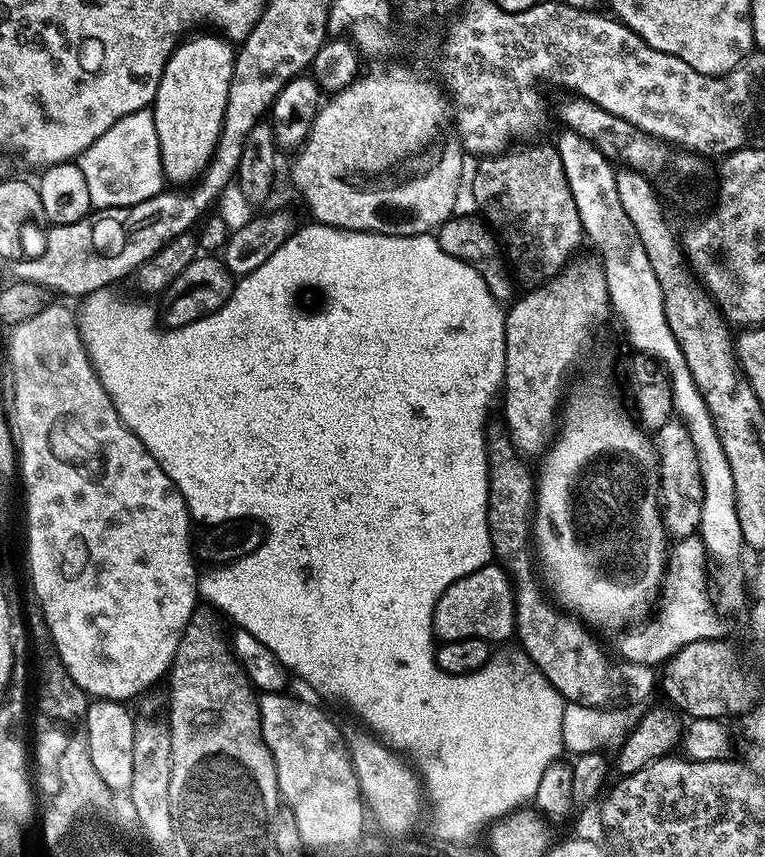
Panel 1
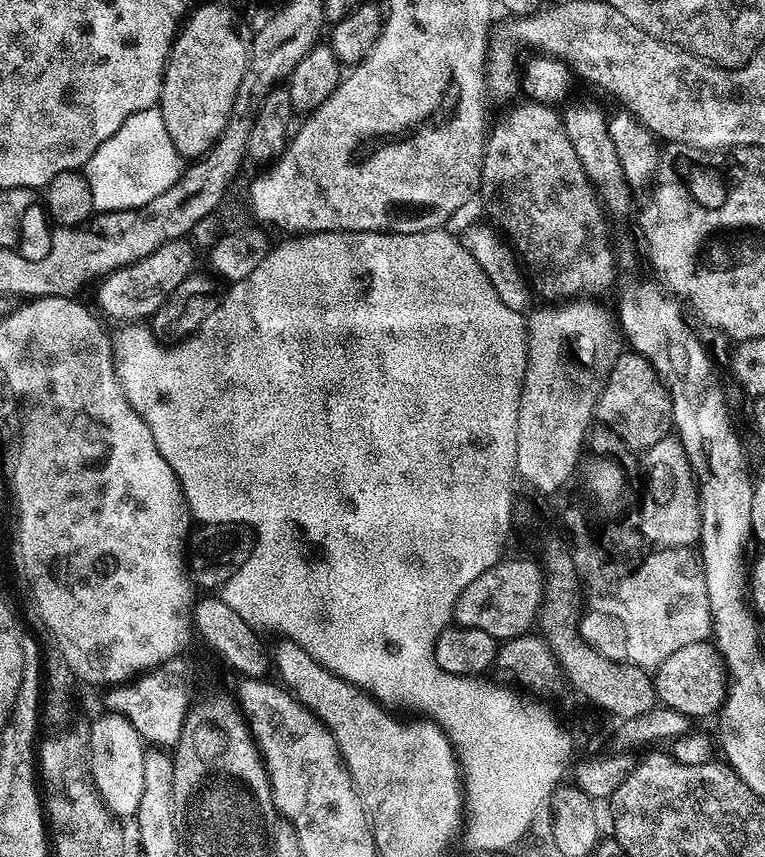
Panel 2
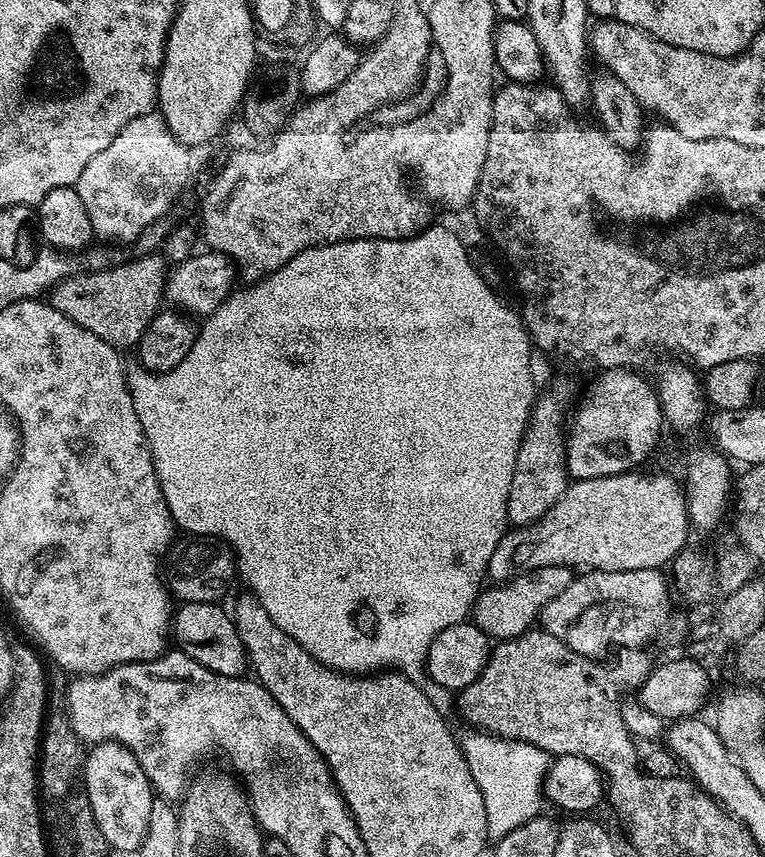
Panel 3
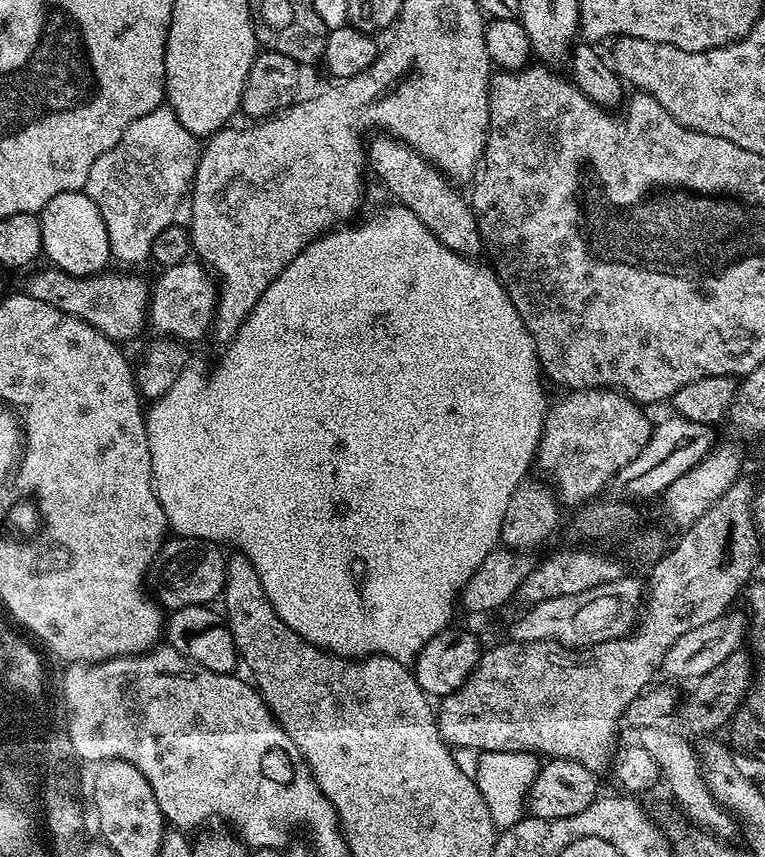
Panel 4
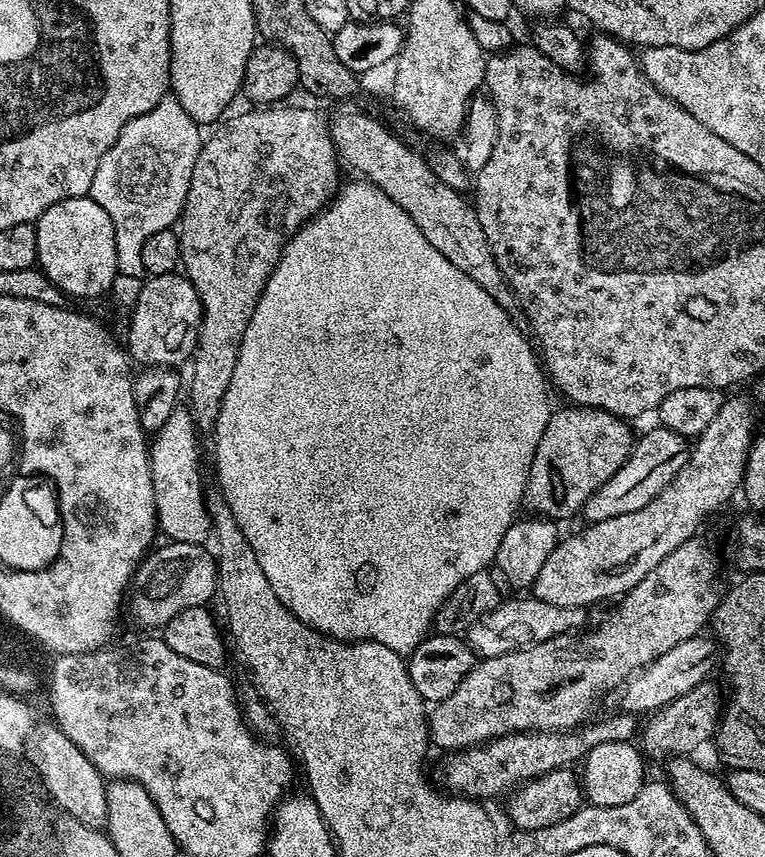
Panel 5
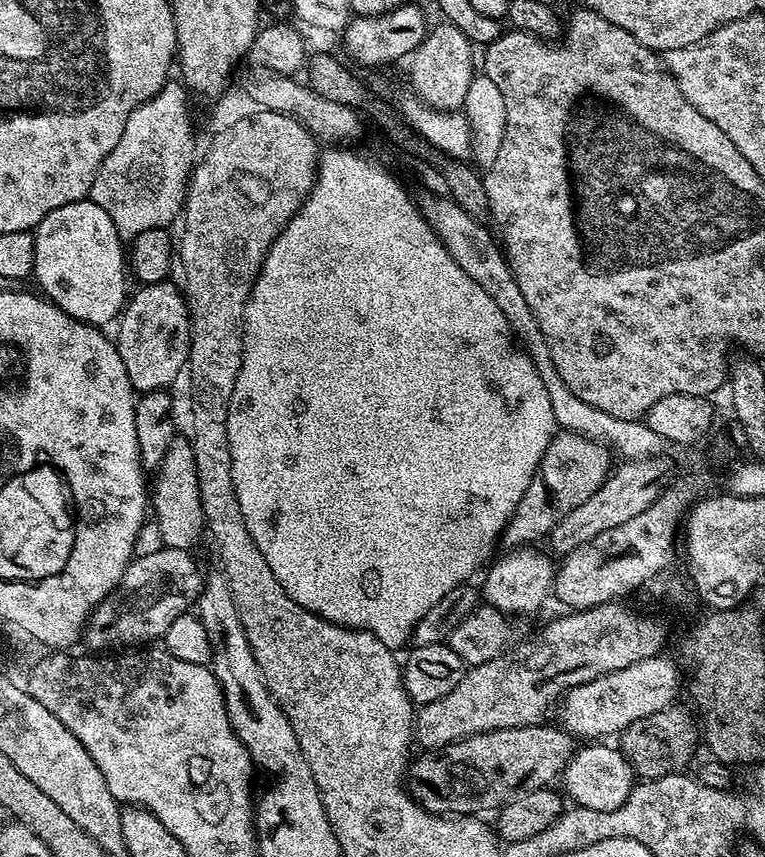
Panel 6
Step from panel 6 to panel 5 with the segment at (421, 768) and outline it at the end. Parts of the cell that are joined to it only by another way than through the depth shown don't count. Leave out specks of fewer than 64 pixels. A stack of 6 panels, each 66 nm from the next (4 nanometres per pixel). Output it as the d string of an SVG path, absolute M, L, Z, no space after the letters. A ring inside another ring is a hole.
M632 714L619 715L609 720L597 719L566 732L509 732L507 736L499 736L487 744L453 751L445 755L448 757L440 764L440 780L445 784L441 785L452 794L484 798L480 796L507 793L513 786L533 780L536 776L579 765L594 746L602 746L602 742L629 742L633 739L632 735L637 735L637 717Z

